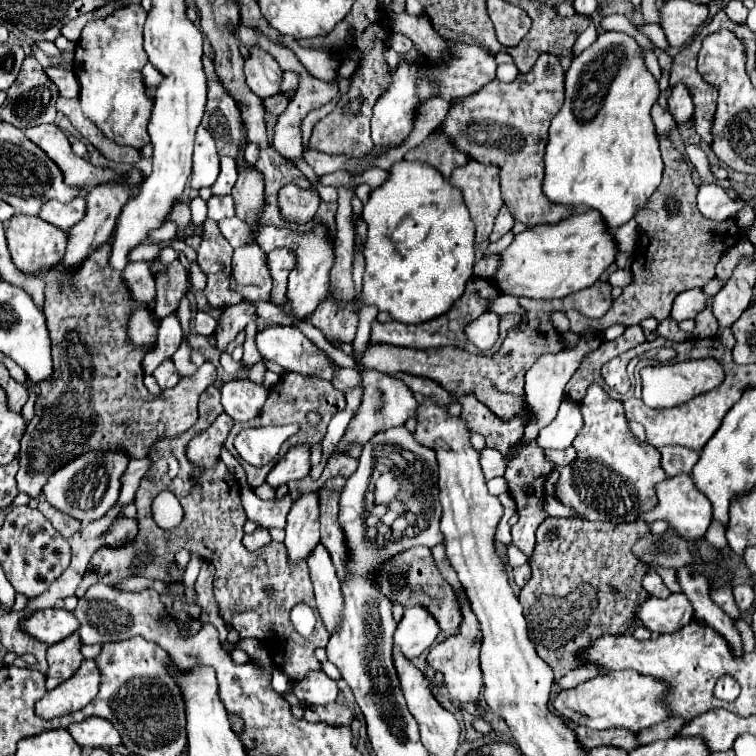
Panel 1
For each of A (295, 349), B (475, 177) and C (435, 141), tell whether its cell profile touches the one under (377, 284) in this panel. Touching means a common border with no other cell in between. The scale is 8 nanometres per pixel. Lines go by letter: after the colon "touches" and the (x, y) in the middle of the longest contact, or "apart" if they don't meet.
A: apart
B: touches (463, 200)
C: touches (437, 169)

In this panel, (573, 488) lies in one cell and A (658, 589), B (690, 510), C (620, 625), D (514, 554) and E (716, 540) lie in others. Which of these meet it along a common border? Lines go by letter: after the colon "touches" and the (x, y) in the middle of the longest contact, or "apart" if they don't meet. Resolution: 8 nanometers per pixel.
A: apart
B: touches (656, 496)
C: touches (608, 521)
D: apart
E: apart

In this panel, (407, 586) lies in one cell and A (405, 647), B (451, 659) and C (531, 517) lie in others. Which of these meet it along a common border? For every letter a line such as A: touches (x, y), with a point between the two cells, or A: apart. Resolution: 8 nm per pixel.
A: touches (428, 612)
B: touches (460, 612)
C: apart

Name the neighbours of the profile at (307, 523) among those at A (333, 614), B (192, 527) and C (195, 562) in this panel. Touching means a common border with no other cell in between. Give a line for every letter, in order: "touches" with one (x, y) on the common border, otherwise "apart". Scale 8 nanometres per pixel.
A: touches (312, 551)
B: touches (288, 557)
C: apart

